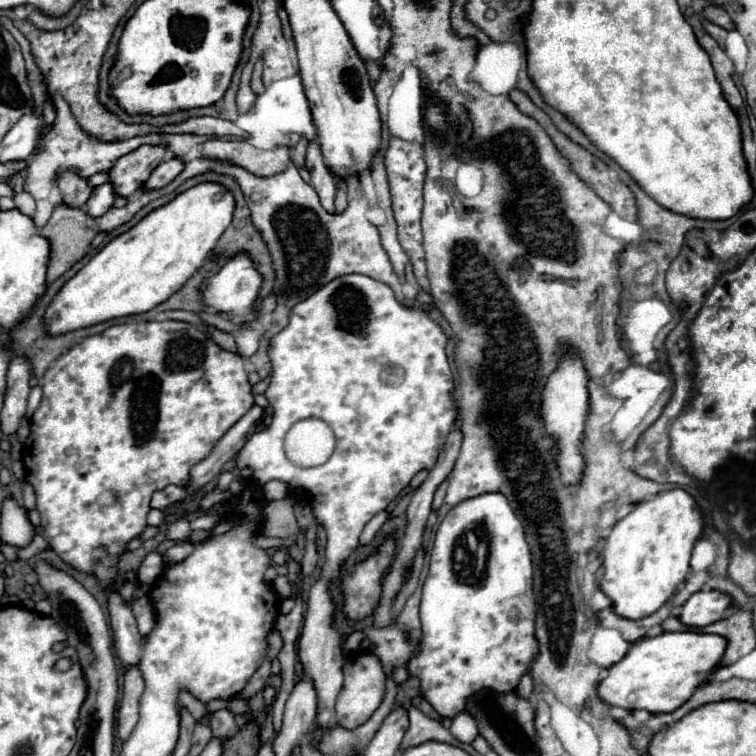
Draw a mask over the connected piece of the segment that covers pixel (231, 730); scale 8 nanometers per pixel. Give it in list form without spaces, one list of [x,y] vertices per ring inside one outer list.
[[[226,709],[222,711],[216,711],[212,713],[212,719],[210,719],[210,727],[212,727],[212,733],[216,739],[230,739],[234,733],[236,733],[236,725],[234,725],[234,715]]]

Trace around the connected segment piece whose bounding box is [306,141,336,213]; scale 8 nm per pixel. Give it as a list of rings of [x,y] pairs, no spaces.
[[[312,141],[308,145],[308,155],[306,155],[306,169],[310,171],[310,185],[316,189],[316,193],[320,195],[320,203],[328,213],[334,213],[334,195],[336,195],[336,183],[332,173],[328,171],[320,147],[316,141]]]

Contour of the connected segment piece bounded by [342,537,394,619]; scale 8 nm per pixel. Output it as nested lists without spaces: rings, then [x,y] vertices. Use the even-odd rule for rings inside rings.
[[[388,537],[386,543],[368,557],[364,563],[356,565],[350,573],[342,577],[344,593],[344,613],[350,619],[362,619],[374,613],[376,603],[380,601],[382,573],[390,569],[394,555],[394,541]]]

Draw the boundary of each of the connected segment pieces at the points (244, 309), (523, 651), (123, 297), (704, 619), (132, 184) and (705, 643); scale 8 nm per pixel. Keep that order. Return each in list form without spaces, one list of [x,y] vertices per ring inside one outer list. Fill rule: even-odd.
[[[238,255],[206,281],[204,301],[218,313],[250,317],[256,313],[254,301],[260,285],[262,277],[252,267],[250,259],[246,255]]]
[[[484,493],[452,507],[436,531],[430,573],[424,583],[420,605],[422,641],[418,655],[410,659],[408,667],[412,675],[420,677],[424,699],[442,717],[454,717],[464,711],[466,699],[480,689],[494,689],[500,693],[514,691],[538,653],[534,617],[536,601],[532,595],[530,547],[508,499],[502,493]]]
[[[200,183],[180,193],[170,203],[154,209],[130,231],[112,239],[74,277],[70,277],[62,285],[62,289],[54,295],[54,299],[46,307],[44,329],[48,331],[48,335],[62,335],[74,329],[92,327],[96,323],[102,323],[114,317],[146,313],[156,305],[164,303],[168,295],[174,295],[176,291],[180,291],[180,287],[202,267],[206,255],[214,249],[216,241],[230,225],[232,213],[234,213],[234,197],[218,183]]]
[[[704,589],[694,593],[680,609],[678,619],[686,627],[706,627],[710,623],[716,623],[718,619],[724,617],[724,611],[730,607],[730,597],[714,591],[714,589]]]
[[[142,145],[136,151],[120,157],[116,165],[108,171],[108,181],[112,183],[116,195],[132,197],[134,191],[148,179],[148,175],[162,163],[166,155],[164,147]]]
[[[694,631],[644,637],[632,643],[624,659],[608,669],[608,675],[598,683],[598,695],[604,703],[628,711],[646,709],[650,713],[670,713],[706,683],[706,677],[720,665],[724,647],[726,639],[720,639],[720,635]]]

